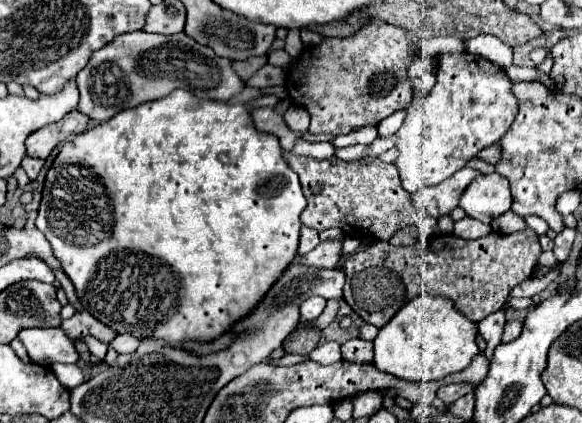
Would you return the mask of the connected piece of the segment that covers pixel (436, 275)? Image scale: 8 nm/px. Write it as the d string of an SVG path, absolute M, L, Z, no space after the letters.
M533 229L509 235L489 233L473 241L465 241L455 235L439 235L437 251L423 249L423 243L395 247L387 241L375 241L347 257L343 265L347 275L343 299L363 321L375 327L389 323L391 317L419 293L449 297L467 319L479 323L505 305L509 291L515 285L533 275L541 253L539 237Z

